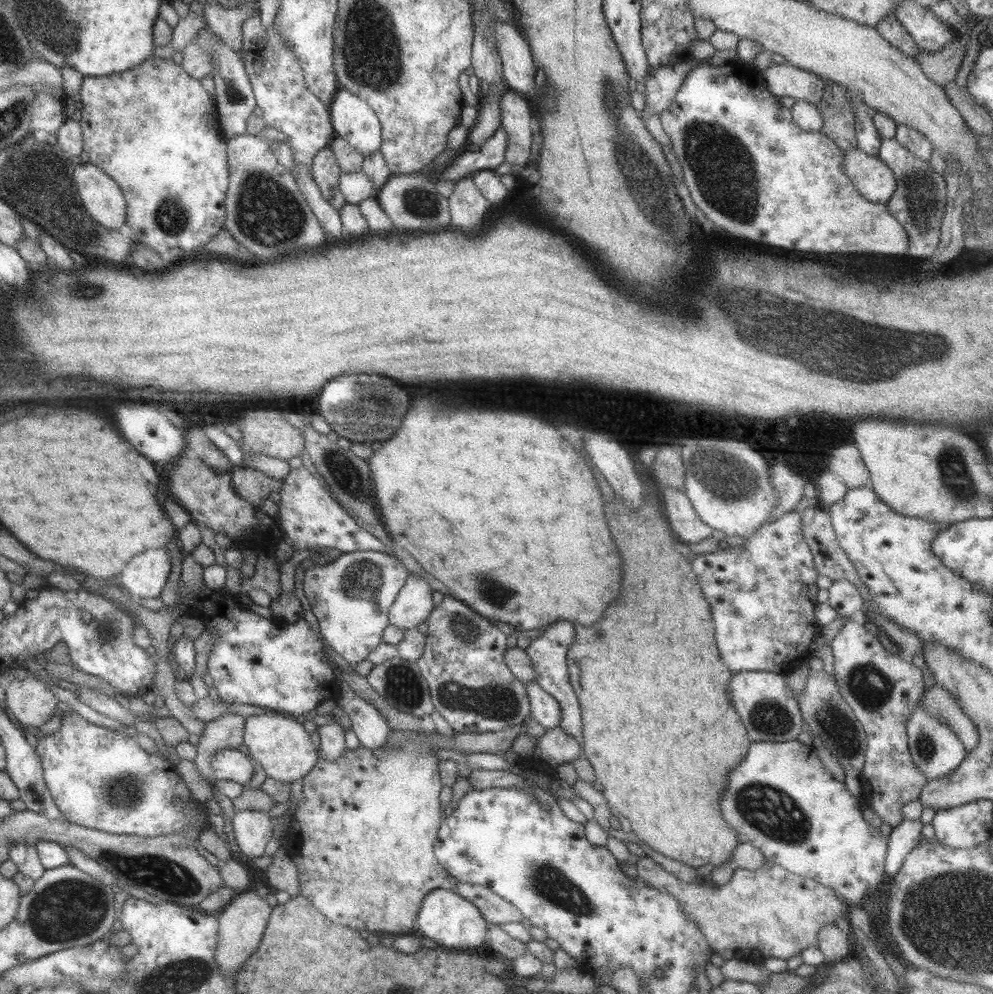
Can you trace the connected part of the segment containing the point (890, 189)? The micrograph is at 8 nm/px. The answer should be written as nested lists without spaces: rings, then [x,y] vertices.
[[[857,147],[842,152],[843,171],[859,195],[874,203],[887,202],[897,186],[893,171],[878,157],[867,156]]]

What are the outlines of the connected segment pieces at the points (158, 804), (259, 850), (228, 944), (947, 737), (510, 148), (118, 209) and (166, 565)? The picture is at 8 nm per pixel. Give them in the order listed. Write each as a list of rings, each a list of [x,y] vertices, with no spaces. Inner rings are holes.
[[[73,710],[65,711],[59,721],[61,724],[57,732],[38,738],[34,752],[42,767],[44,784],[66,822],[91,830],[103,830],[109,834],[135,834],[149,838],[181,832],[183,828],[192,824],[194,818],[178,810],[173,800],[192,800],[189,790],[176,774],[173,765],[159,753],[147,754],[136,743],[135,737],[130,737],[119,729],[97,726]]]
[[[243,810],[237,811],[231,818],[235,842],[248,860],[263,856],[274,826],[267,813]]]
[[[254,890],[237,892],[233,900],[216,913],[218,920],[217,947],[215,947],[215,964],[219,966],[223,976],[234,976],[239,966],[249,958],[249,954],[257,948],[261,940],[272,908],[265,898],[261,898]]]
[[[919,702],[913,707],[913,711],[907,719],[906,736],[911,761],[928,780],[939,779],[950,774],[957,769],[967,754],[957,735],[949,729],[949,725],[945,721],[941,721],[939,717],[927,713]]]
[[[508,89],[500,96],[501,127],[507,136],[504,162],[527,166],[529,146],[534,136],[534,120],[531,117],[530,97],[519,96],[517,91]]]
[[[89,162],[74,165],[73,184],[93,222],[117,230],[125,222],[126,200],[117,183]]]
[[[165,546],[141,552],[127,562],[116,581],[132,597],[157,598],[170,573],[170,558]]]

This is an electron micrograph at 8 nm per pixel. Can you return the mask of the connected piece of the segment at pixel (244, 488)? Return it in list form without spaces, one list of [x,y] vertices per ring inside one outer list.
[[[246,466],[232,467],[230,477],[235,493],[256,507],[269,498],[271,492],[279,492],[283,484],[282,479],[269,478],[262,472]]]

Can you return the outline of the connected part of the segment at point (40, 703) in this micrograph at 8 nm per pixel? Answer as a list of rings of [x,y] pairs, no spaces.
[[[25,678],[3,685],[4,702],[23,726],[39,728],[52,717],[58,700],[45,682],[36,678]]]

